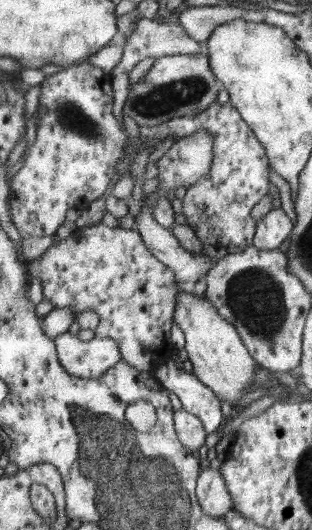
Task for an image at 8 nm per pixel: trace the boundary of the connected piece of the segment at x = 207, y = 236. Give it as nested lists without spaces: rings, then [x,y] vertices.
[[[215,101],[194,117],[175,118],[161,125],[140,127],[138,141],[132,147],[132,161],[142,146],[155,149],[164,138],[172,136],[177,141],[202,130],[208,130],[208,134],[212,132],[214,138],[213,168],[200,182],[187,189],[181,200],[182,216],[202,245],[246,249],[253,246],[257,231],[257,221],[250,216],[250,210],[262,201],[262,196],[268,195],[271,179],[268,152],[236,108],[229,103],[222,105]]]

